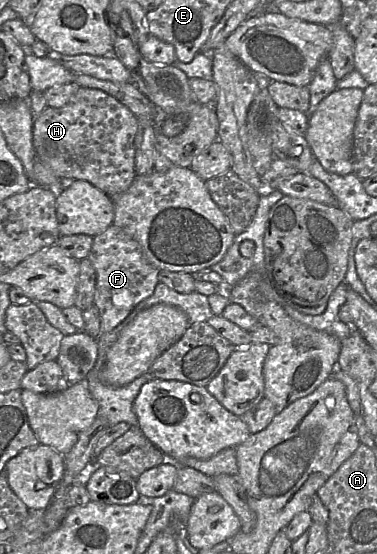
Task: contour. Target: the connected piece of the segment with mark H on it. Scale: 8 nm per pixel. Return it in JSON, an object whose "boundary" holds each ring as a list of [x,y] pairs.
{"boundary":[[[80,87],[64,106],[47,106],[34,117],[35,159],[57,177],[85,180],[113,198],[125,192],[135,178],[137,130],[137,118],[124,104],[102,90]]]}

